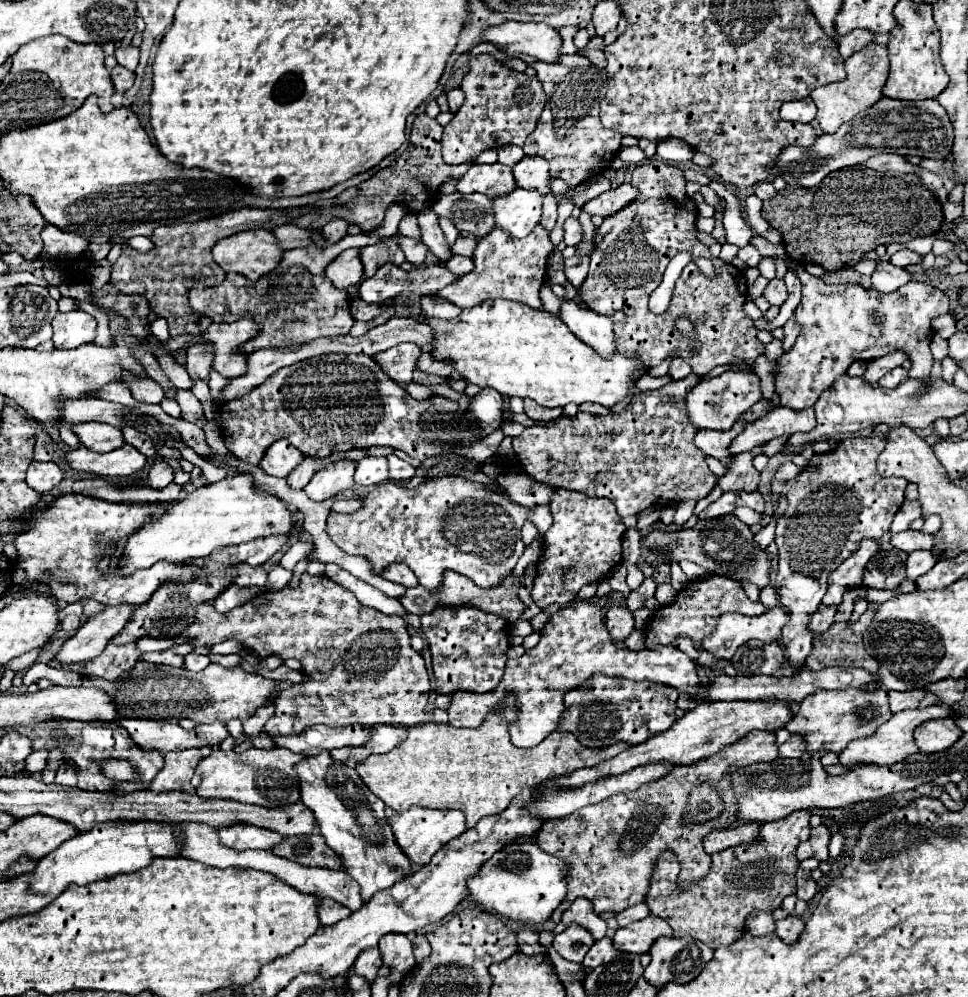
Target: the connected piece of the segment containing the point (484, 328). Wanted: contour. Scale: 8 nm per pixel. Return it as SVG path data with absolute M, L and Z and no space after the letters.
M510 300L482 302L462 310L454 320L422 316L418 320L430 324L434 332L430 354L436 360L452 362L454 370L460 372L466 382L494 388L502 396L532 398L544 408L558 408L568 402L596 402L612 408L626 396L630 384L634 384L630 374L634 370L646 372L642 360L626 358L620 352L616 352L612 360L600 358L598 352L580 342L558 316Z

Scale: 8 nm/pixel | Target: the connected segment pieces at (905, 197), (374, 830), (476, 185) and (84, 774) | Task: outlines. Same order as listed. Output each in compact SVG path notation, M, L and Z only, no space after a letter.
M844 168L828 178L824 178L814 188L802 186L786 186L786 190L778 192L772 200L764 202L762 216L782 232L784 246L790 258L804 264L820 264L826 270L840 270L842 266L854 262L856 256L874 250L880 244L892 242L908 242L916 236L930 236L942 228L944 214L938 198L922 184L916 174L896 174L890 172L874 172L868 168Z
M322 752L298 762L296 770L300 796L304 798L302 802L314 812L326 844L342 856L344 870L360 884L360 896L364 902L368 902L376 892L394 886L394 882L412 874L410 860L398 848L390 824L386 822L384 802L370 794L354 768L336 762L328 752Z
M472 164L470 170L456 182L456 192L462 194L486 194L486 196L502 196L510 194L516 188L512 168L504 164Z
M46 720L46 722L38 722L34 726L28 728L16 728L18 732L26 734L32 740L34 750L54 750L60 748L66 756L70 756L78 768L78 788L80 790L90 790L90 792L112 792L112 788L116 786L114 780L108 780L106 776L102 776L100 772L100 762L106 756L114 756L114 758L124 758L130 760L130 764L138 770L140 778L144 784L152 782L152 776L156 776L162 770L162 754L158 752L146 752L142 748L138 748L132 738L128 736L128 732L124 728L118 726L118 722L78 722L78 720Z

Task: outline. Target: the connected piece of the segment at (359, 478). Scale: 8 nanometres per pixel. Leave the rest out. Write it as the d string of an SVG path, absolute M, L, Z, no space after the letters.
M364 458L356 466L356 484L362 486L376 486L382 482L388 482L388 462L386 458Z

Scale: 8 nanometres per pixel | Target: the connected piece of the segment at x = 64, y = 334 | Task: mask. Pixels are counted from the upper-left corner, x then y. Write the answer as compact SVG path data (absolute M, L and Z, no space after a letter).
M72 310L66 314L58 312L52 320L52 328L54 348L72 350L86 342L94 342L96 338L96 318L80 310Z

